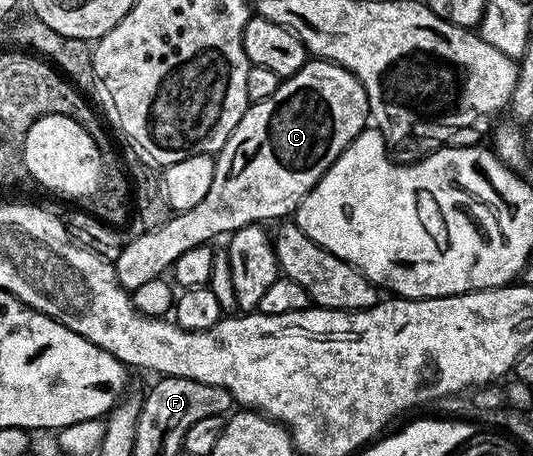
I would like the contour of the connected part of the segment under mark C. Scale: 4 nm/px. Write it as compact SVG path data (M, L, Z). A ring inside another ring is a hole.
M309 60L292 78L282 79L277 92L273 92L269 100L248 105L229 140L214 155L213 184L209 184L205 197L193 208L172 213L165 224L148 229L143 232L147 234L139 234L124 245L123 257L113 262L120 286L130 292L149 280L164 277L174 267L181 252L214 243L218 234L230 236L246 226L267 224L269 220L283 220L294 215L301 200L368 122L367 93L357 76L336 62Z

